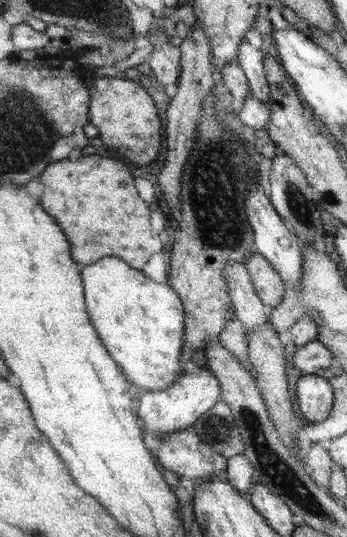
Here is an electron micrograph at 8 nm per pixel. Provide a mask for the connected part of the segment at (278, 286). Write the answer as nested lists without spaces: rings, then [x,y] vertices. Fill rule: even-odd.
[[[255,248],[250,253],[250,257],[246,259],[246,266],[262,301],[271,307],[281,305],[283,299],[286,298],[287,287],[275,266]]]

